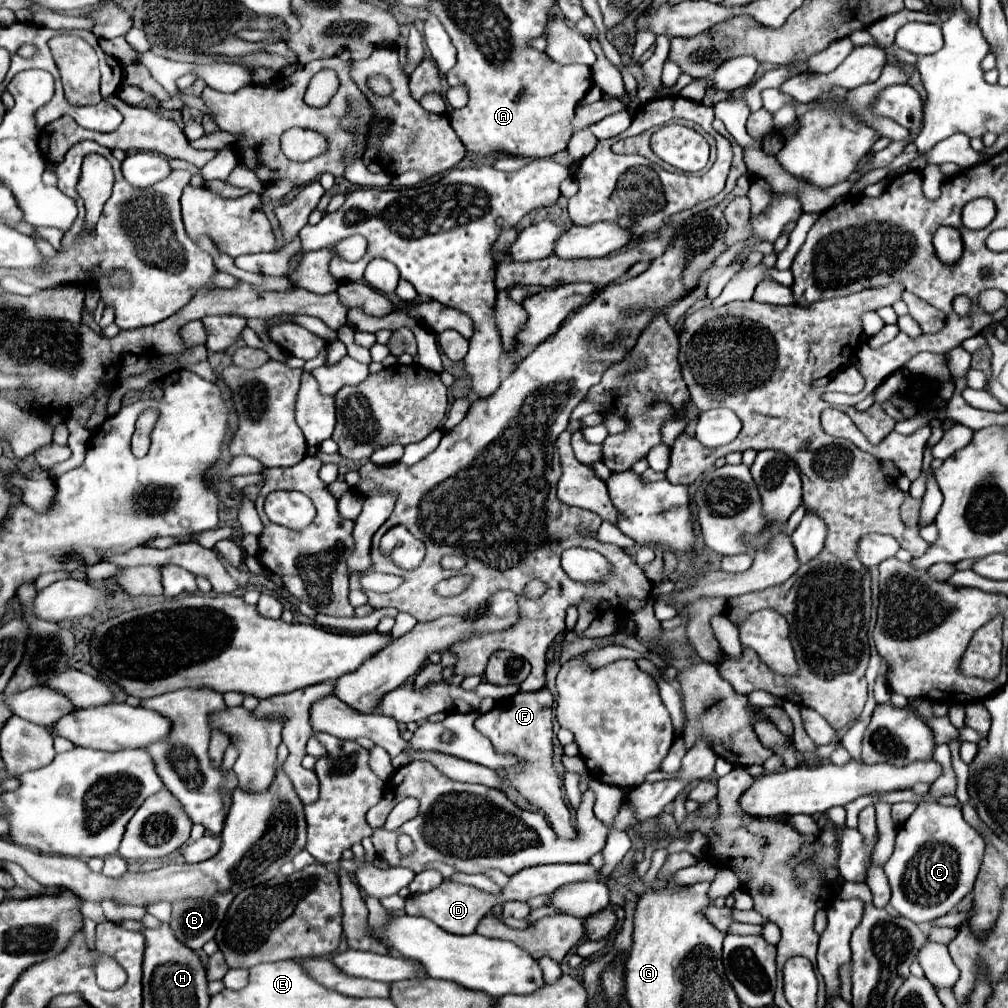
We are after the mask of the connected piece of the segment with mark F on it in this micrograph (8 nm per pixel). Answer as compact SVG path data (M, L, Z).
M546 688L538 692L518 692L510 698L498 700L490 712L476 718L474 726L494 744L498 752L512 752L524 760L522 766L508 772L508 780L530 804L544 810L552 830L562 840L572 840L576 836L576 830L570 822L570 810L564 804L558 786L560 778L552 766L552 700L554 698L550 690Z

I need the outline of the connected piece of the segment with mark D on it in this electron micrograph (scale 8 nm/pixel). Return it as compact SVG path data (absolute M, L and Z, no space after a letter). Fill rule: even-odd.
M442 882L438 888L424 892L424 894L412 894L406 898L406 914L424 916L438 924L442 930L450 934L472 934L482 918L482 914L488 914L498 902L496 896L486 894L474 886L458 884L458 882Z

